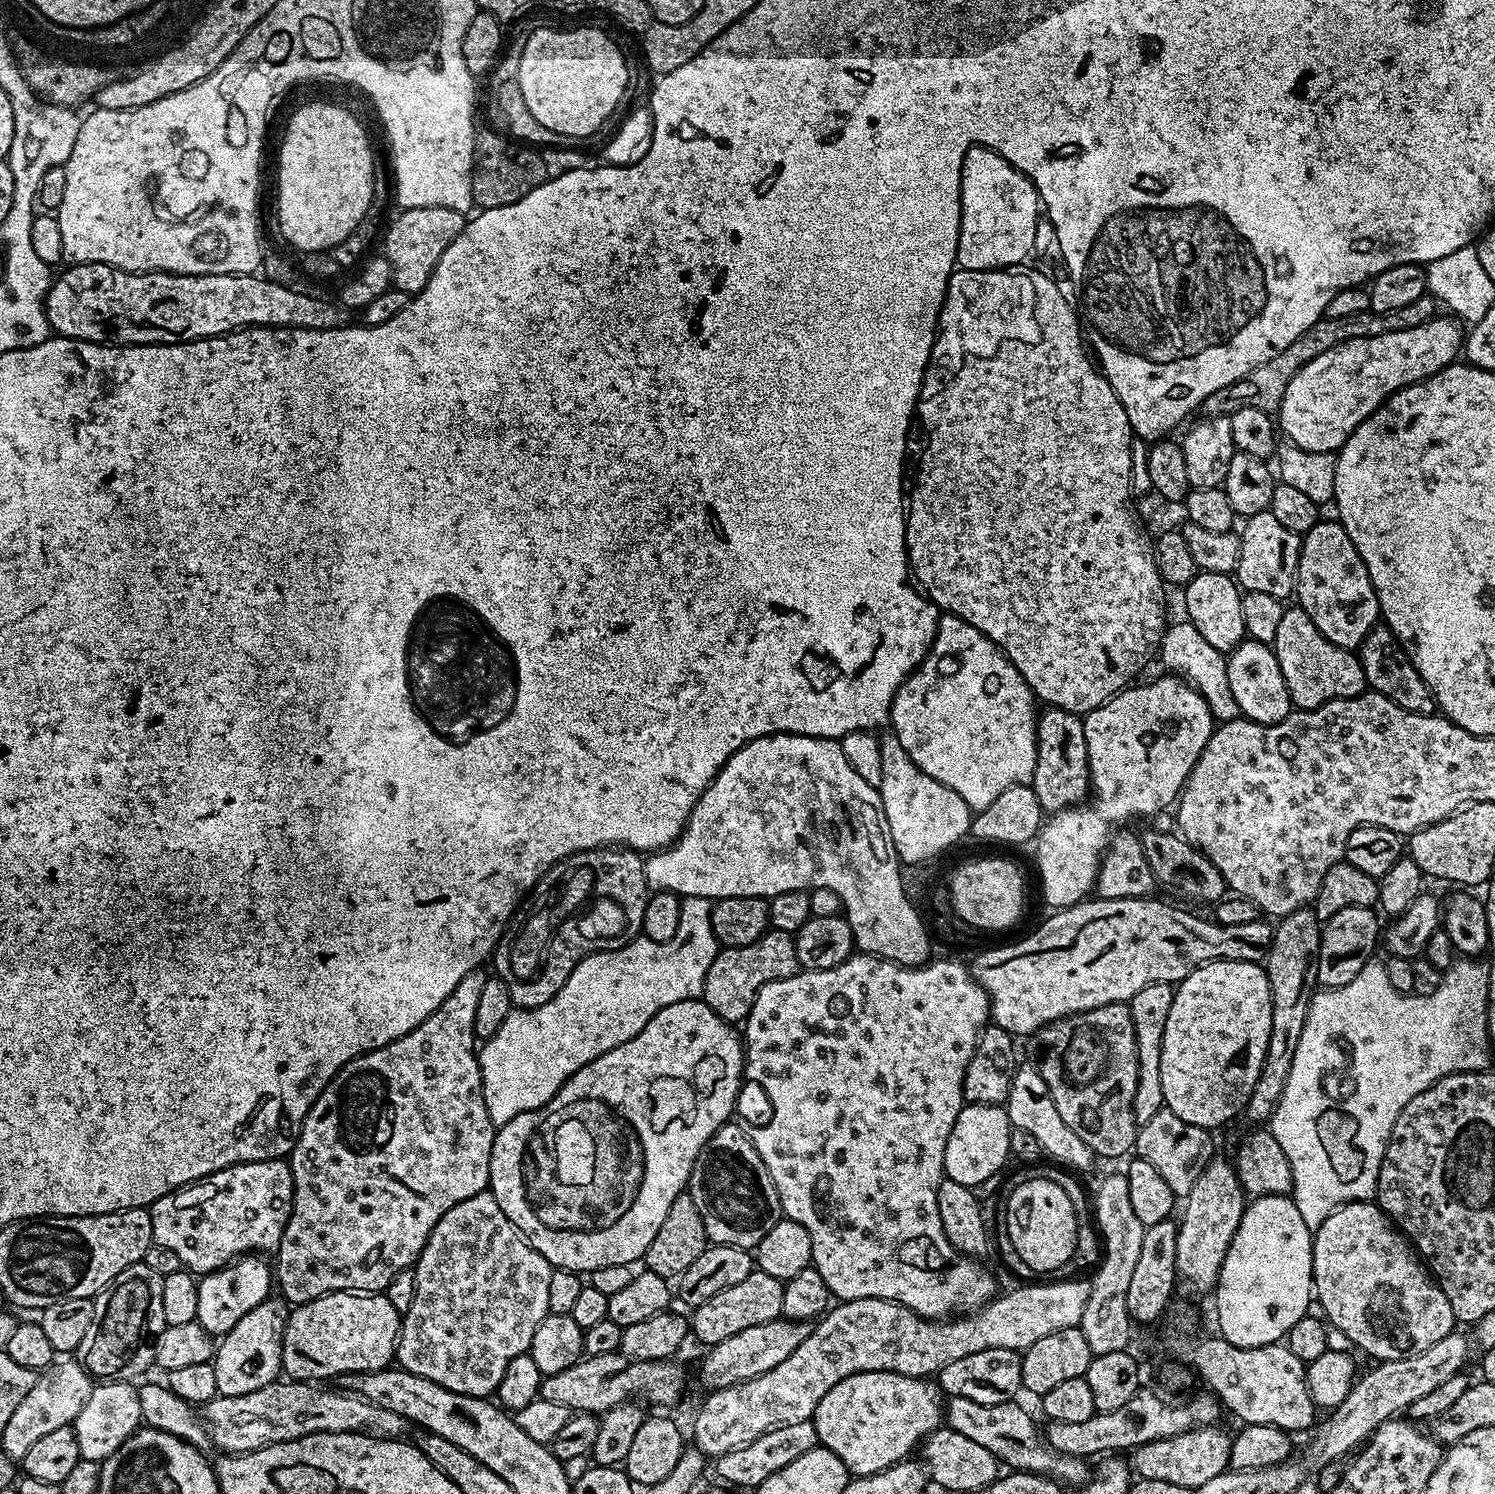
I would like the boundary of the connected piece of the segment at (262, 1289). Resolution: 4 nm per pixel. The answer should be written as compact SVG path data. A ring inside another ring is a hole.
M245 1254L217 1272L210 1272L199 1277L196 1289L198 1290L198 1312L195 1323L201 1324L213 1337L223 1337L244 1315L250 1314L254 1306L263 1300L269 1299L274 1288L274 1272L269 1261L256 1254Z

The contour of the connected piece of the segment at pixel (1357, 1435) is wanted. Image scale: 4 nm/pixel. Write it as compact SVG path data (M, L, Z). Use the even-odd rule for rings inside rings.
M1452 1331L1415 1357L1379 1361L1365 1375L1363 1373L1352 1385L1350 1394L1346 1394L1344 1401L1325 1415L1328 1417L1325 1418L1324 1425L1322 1420L1315 1429L1316 1437L1313 1438L1312 1449L1308 1452L1308 1460L1313 1464L1313 1469L1318 1470L1339 1461L1339 1456L1347 1457L1353 1450L1359 1449L1378 1426L1407 1413L1408 1408L1418 1402L1418 1398L1431 1394L1435 1387L1442 1386L1447 1379L1459 1375L1464 1370L1463 1366L1470 1352L1468 1342L1460 1332Z

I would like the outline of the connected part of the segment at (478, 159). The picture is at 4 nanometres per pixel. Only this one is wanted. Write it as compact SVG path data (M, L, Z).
M477 131L472 159L472 203L477 209L510 206L510 202L526 198L530 190L542 186L549 179L545 157L539 156L535 147L504 136L496 132Z

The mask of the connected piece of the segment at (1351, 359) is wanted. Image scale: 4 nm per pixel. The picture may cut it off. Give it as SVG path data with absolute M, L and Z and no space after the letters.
M1437 314L1432 319L1422 322L1421 326L1414 326L1410 330L1394 330L1386 336L1375 336L1374 338L1350 338L1348 343L1334 346L1330 352L1326 354L1318 354L1318 358L1314 362L1306 362L1306 366L1302 366L1302 370L1298 374L1294 374L1294 378L1290 378L1290 386L1286 386L1286 394L1284 395L1284 407L1282 409L1282 417L1284 416L1284 433L1287 439L1293 444L1302 446L1302 450L1315 448L1317 450L1338 450L1346 442L1346 438L1350 438L1350 434L1355 430L1356 426L1370 418L1370 414L1374 414L1382 407L1385 400L1395 394L1399 388L1410 386L1411 384L1419 384L1421 379L1426 376L1433 376L1438 370L1442 370L1447 364L1453 363L1454 356L1452 352L1459 353L1462 348L1462 332L1460 336L1461 325L1457 323L1451 315Z

